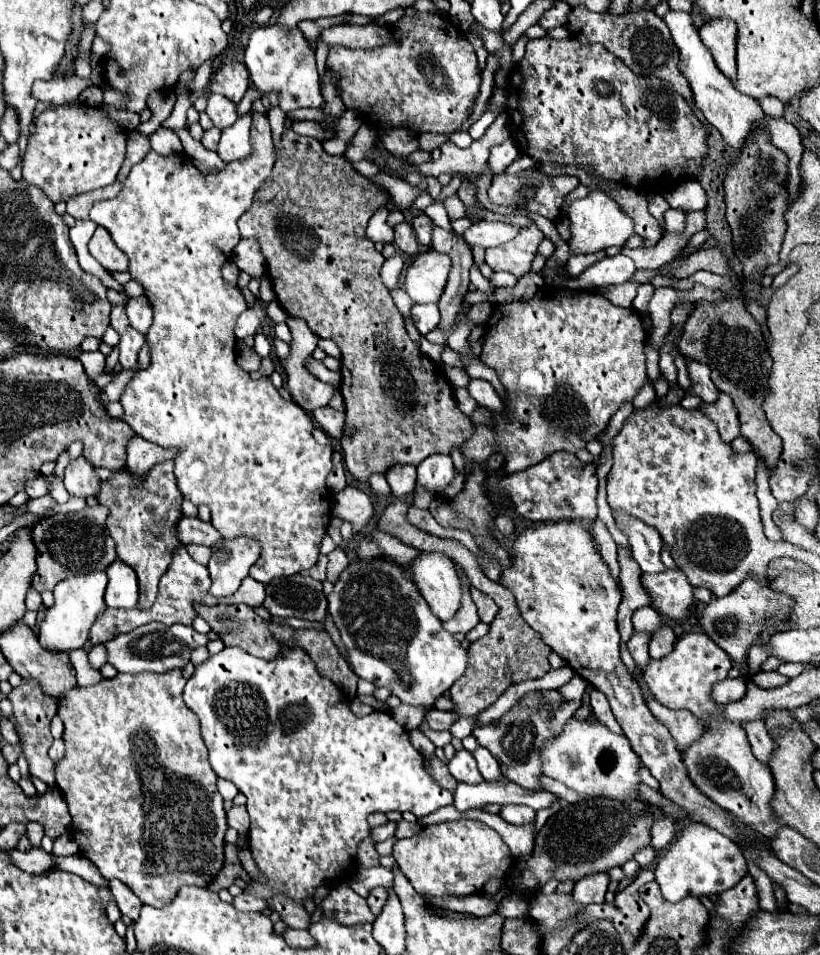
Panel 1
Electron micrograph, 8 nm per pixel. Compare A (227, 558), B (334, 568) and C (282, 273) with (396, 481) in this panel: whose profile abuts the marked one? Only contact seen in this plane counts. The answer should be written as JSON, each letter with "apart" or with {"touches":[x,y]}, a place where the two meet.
{"A":"apart","B":"apart","C":{"touches":[399,463]}}

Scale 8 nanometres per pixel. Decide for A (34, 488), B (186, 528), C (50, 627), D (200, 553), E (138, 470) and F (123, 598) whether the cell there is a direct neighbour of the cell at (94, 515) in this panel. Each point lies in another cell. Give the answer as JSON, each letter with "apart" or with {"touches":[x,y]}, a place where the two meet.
{"A":"apart","B":"apart","C":{"touches":[76,575]},"D":"apart","E":"apart","F":{"touches":[110,563]}}

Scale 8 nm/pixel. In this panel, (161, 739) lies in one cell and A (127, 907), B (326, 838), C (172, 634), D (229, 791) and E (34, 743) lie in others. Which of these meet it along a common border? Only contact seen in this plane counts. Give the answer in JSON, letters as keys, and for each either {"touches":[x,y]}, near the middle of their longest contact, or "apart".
{"A":{"touches":[128,888]},"B":{"touches":[199,729]},"C":{"touches":[149,671]},"D":{"touches":[218,790]},"E":{"touches":[54,773]}}

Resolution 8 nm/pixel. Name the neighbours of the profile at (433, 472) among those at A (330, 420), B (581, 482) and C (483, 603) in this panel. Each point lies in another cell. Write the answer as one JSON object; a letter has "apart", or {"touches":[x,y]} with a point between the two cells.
{"A":"apart","B":"apart","C":"apart"}

